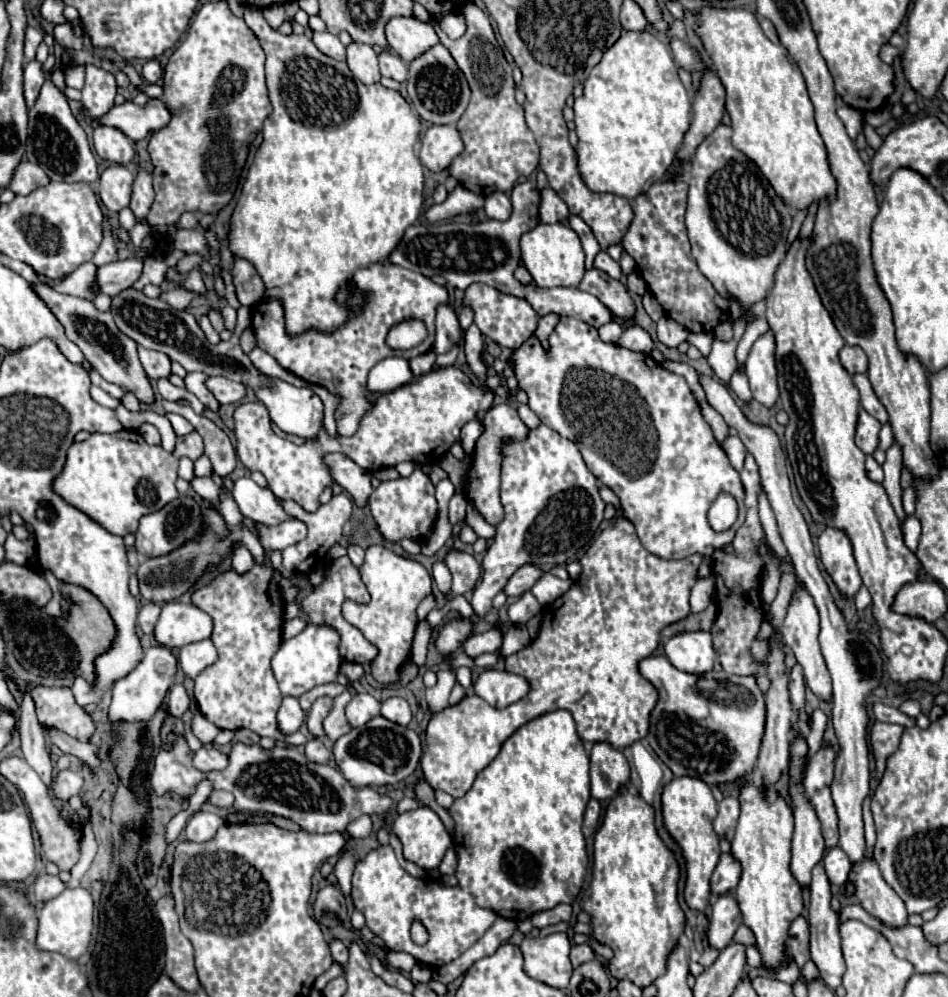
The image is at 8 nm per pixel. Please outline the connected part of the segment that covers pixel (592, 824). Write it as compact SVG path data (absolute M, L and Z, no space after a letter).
M590 799L588 807L586 807L586 813L584 813L584 827L582 827L584 835L586 837L594 835L598 825L600 825L600 803L596 799Z

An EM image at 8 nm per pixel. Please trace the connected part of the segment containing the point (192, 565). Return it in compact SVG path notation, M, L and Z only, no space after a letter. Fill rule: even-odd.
M208 509L206 511L206 527L204 527L204 535L200 541L188 541L186 545L182 545L180 549L172 551L170 555L164 557L156 557L156 559L144 559L138 567L138 579L140 579L140 593L146 601L152 603L168 603L178 599L182 593L186 593L194 581L206 571L206 567L210 563L220 563L230 555L232 549L232 539L228 535L228 525L222 519L222 515L218 511Z

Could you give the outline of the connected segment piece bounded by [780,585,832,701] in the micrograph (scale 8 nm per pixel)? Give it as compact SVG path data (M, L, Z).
M798 585L796 593L794 593L794 599L788 607L788 615L784 619L784 625L782 625L780 633L784 637L784 643L794 651L798 665L804 669L804 679L806 679L806 685L812 689L812 693L822 701L832 701L832 681L830 681L830 673L826 669L824 657L820 653L818 631L820 631L818 609L816 609L812 597L806 593L806 589L802 585Z

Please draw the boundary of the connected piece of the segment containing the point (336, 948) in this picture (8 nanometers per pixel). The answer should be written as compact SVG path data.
M332 941L330 943L330 951L332 951L332 957L338 965L346 967L346 961L348 961L348 947L342 943L342 941Z

